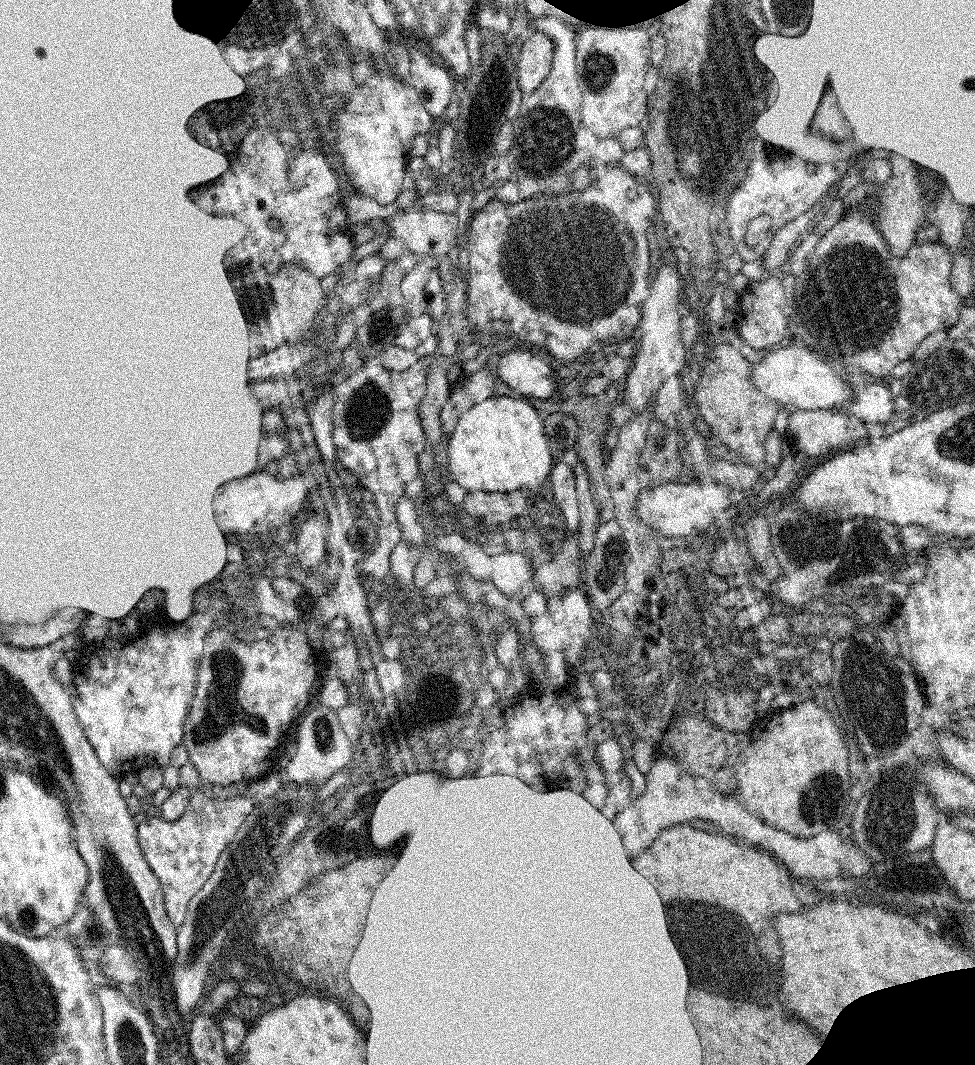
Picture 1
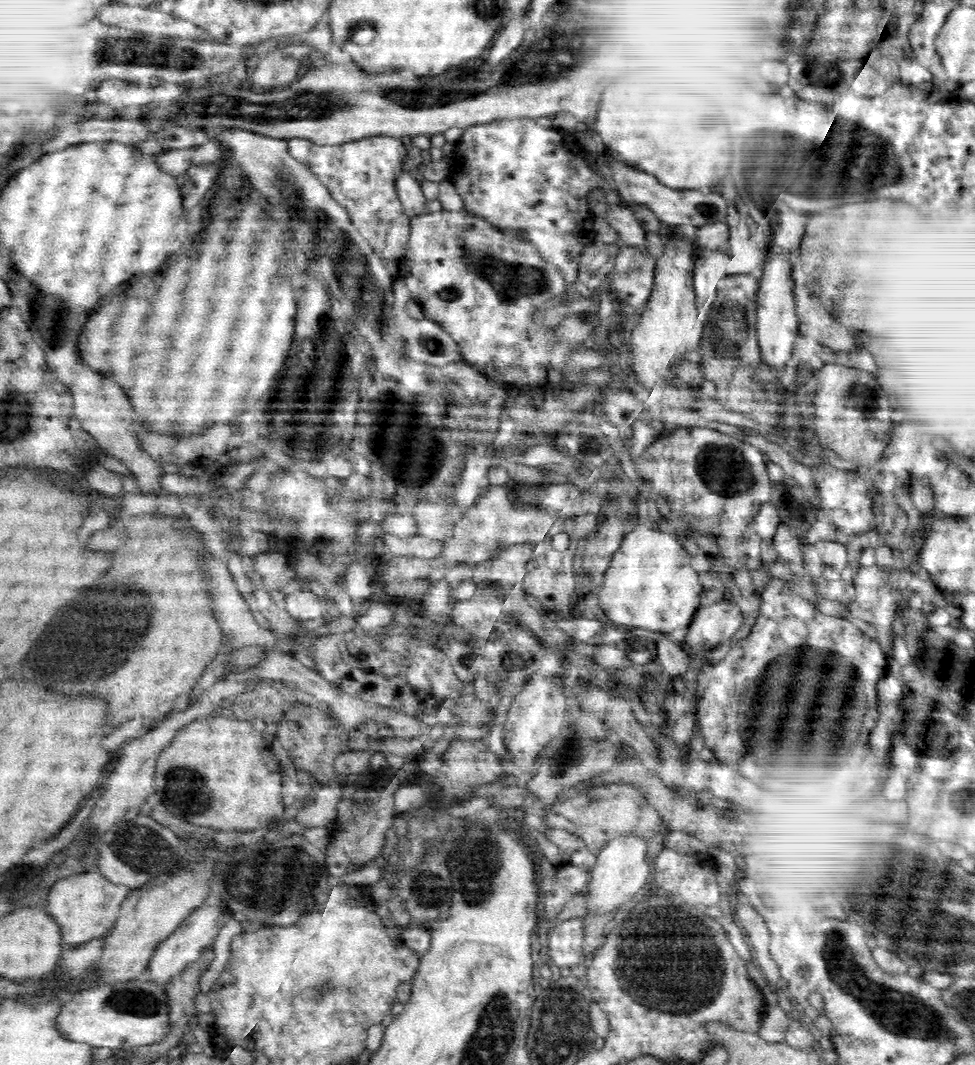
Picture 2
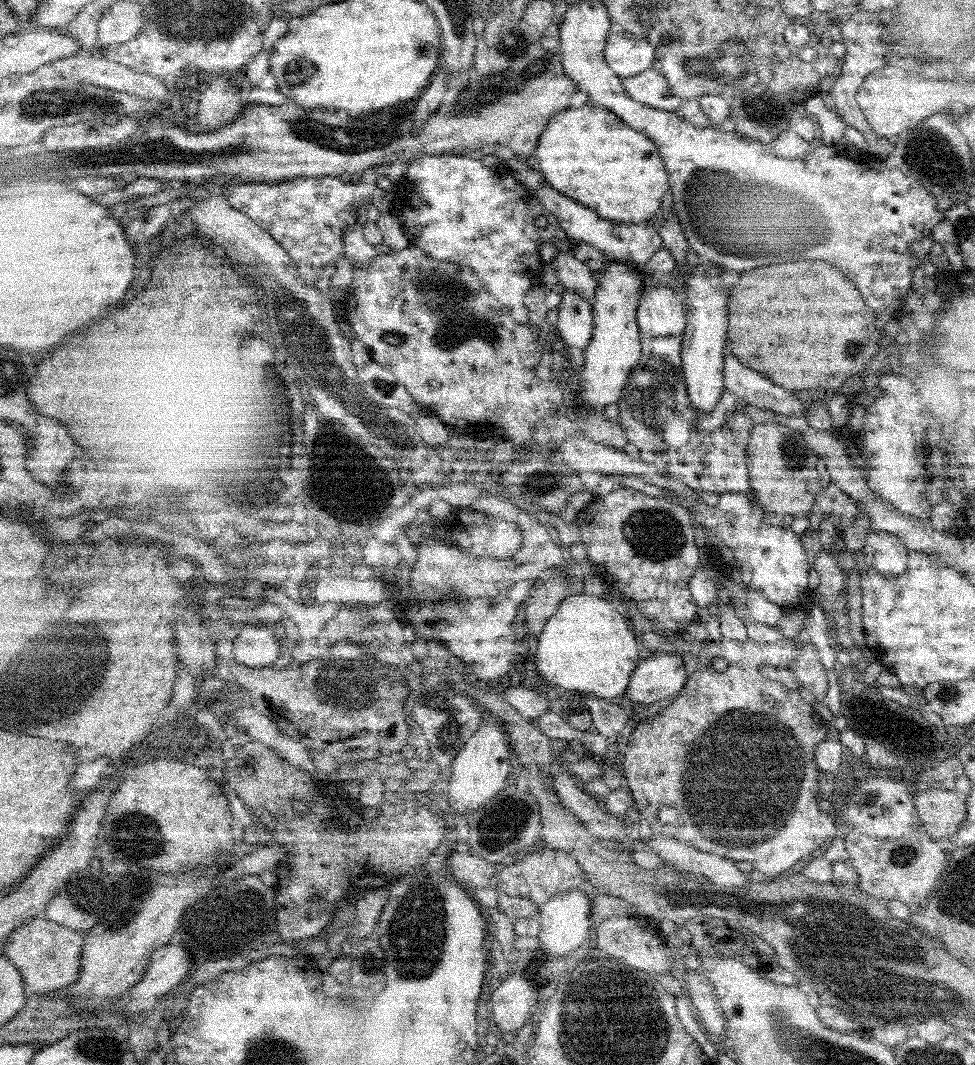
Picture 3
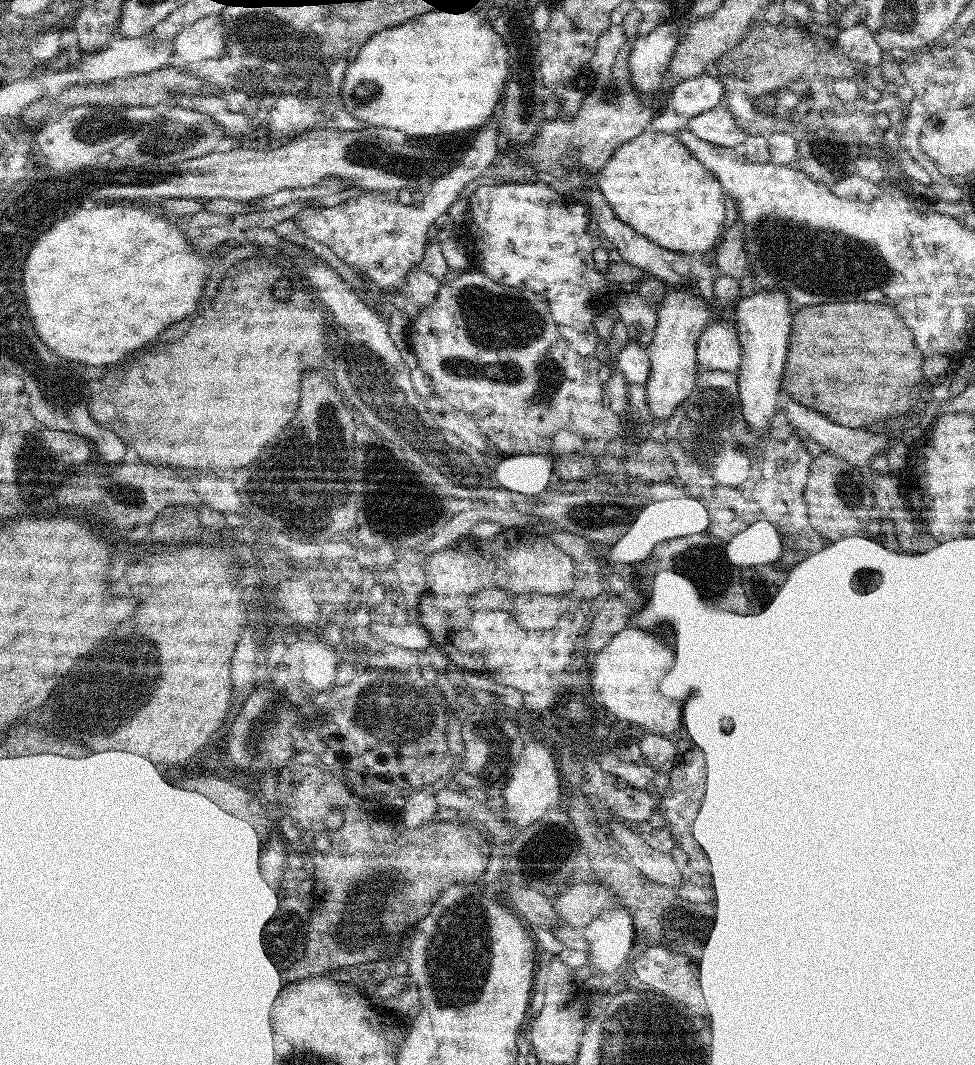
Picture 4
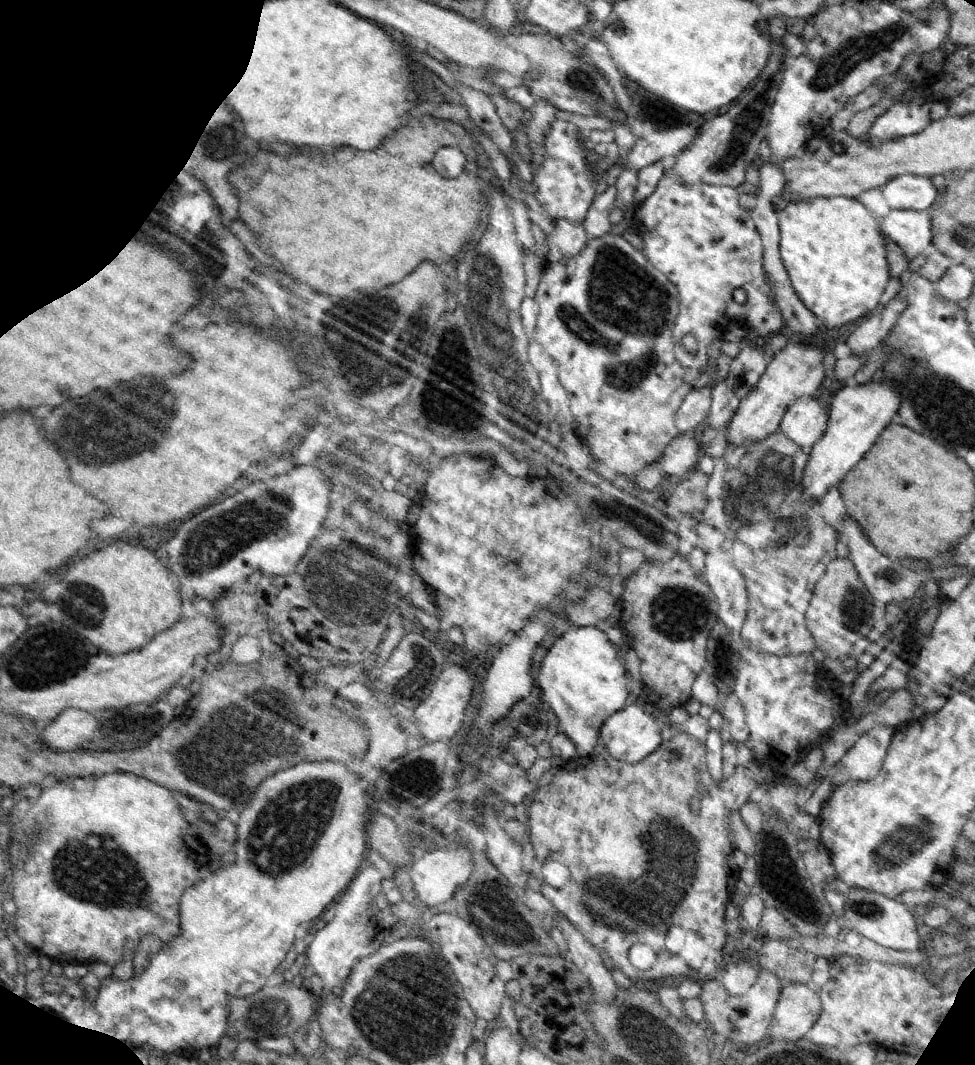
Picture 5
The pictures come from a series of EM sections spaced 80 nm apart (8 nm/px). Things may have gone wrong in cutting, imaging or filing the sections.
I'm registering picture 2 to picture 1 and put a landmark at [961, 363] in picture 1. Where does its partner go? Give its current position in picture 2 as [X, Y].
[570, 1047]

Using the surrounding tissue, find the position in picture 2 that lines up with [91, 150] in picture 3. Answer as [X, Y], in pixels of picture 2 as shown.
[155, 100]

